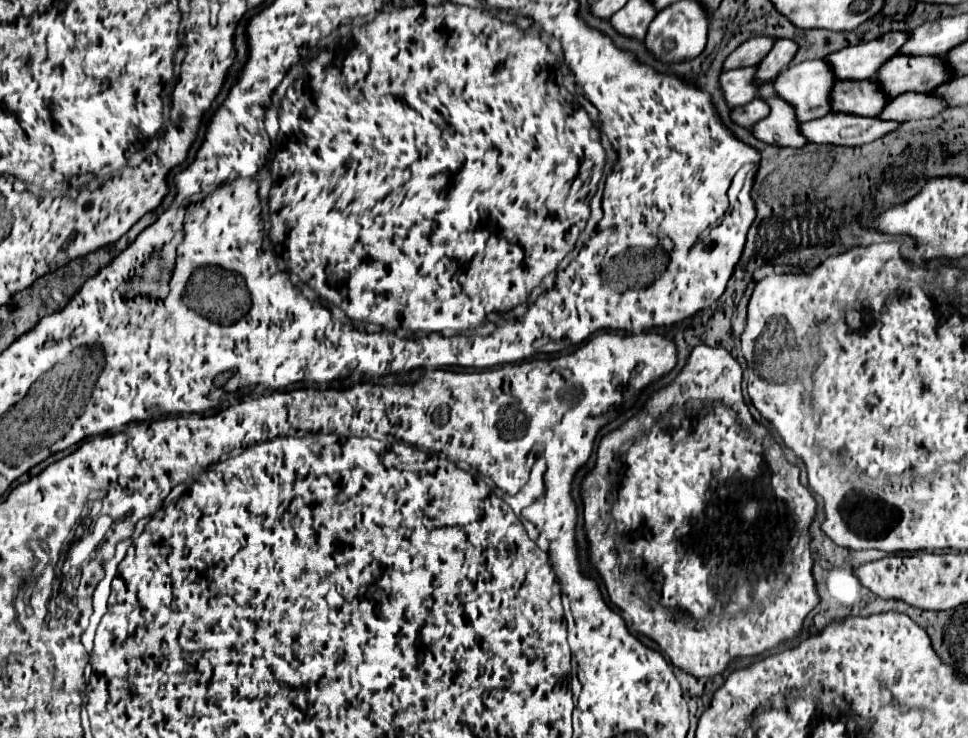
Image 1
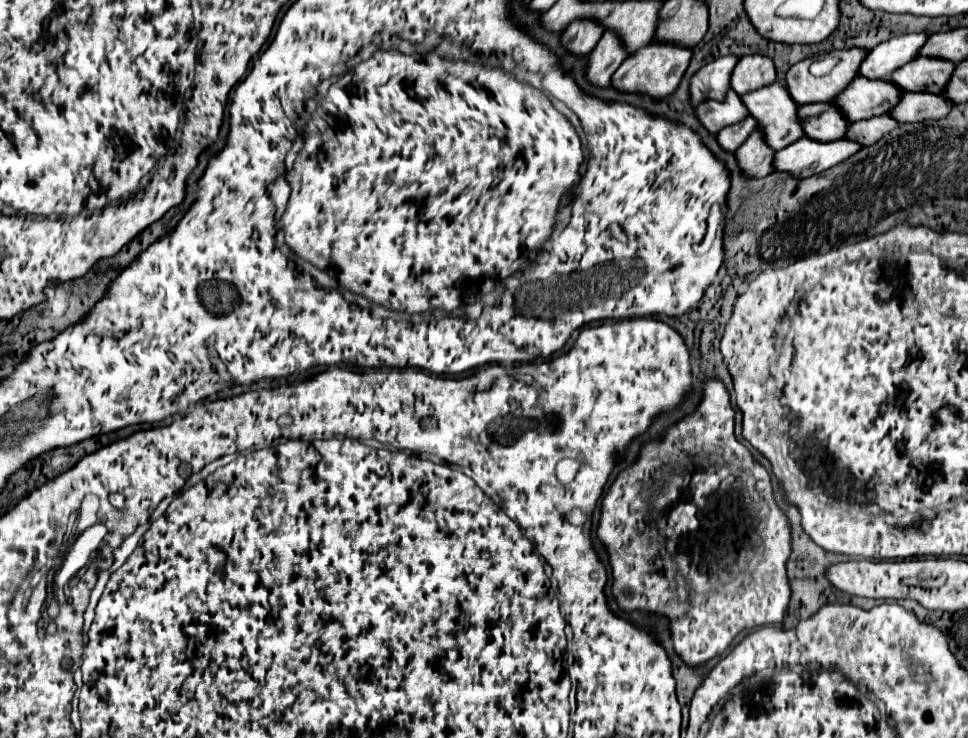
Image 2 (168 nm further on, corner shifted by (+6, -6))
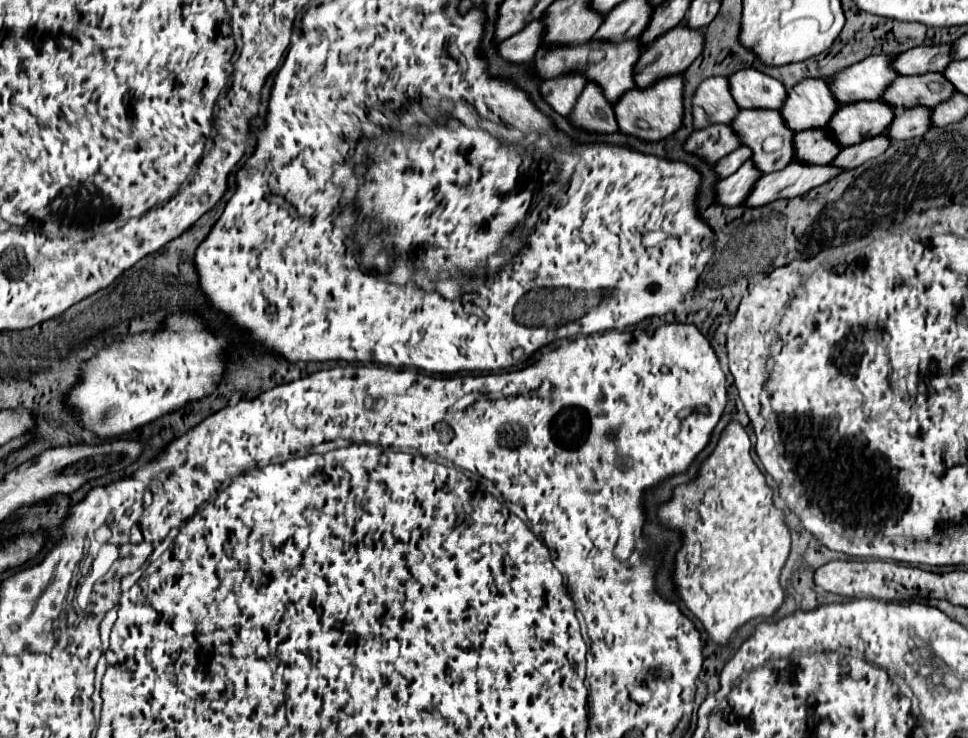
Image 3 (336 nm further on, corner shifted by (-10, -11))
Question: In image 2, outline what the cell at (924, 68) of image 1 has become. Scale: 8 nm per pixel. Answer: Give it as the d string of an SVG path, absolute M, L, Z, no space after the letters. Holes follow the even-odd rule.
M858 76L842 94L836 104L844 108L848 120L864 120L888 114L900 100L902 90L890 80L870 80Z

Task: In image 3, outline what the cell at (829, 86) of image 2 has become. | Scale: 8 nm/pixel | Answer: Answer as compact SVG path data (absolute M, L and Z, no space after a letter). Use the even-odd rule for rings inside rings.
M804 79L788 91L780 115L784 117L786 127L798 133L804 129L826 127L836 109L838 103L824 79Z

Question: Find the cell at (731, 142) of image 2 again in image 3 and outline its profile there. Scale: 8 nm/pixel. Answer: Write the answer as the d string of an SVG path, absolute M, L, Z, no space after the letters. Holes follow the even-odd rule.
M738 147L736 151L732 151L730 155L722 157L722 159L714 165L714 173L718 175L718 179L724 179L724 177L736 173L738 167L740 167L746 159L748 159L748 149L740 149L740 147Z

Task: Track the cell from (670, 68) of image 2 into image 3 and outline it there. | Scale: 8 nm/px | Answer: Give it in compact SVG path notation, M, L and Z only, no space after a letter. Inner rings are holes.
M672 75L656 81L652 87L640 91L632 89L630 93L624 93L620 101L614 105L614 115L618 121L618 129L624 135L632 135L636 139L654 143L660 139L666 139L682 125L682 75Z

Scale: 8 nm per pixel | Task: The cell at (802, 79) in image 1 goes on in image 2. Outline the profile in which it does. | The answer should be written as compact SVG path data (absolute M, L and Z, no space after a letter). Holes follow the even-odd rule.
M776 80L770 86L750 92L742 98L750 116L758 120L764 130L764 138L774 150L786 148L800 136L804 136L798 104L792 100L784 80Z

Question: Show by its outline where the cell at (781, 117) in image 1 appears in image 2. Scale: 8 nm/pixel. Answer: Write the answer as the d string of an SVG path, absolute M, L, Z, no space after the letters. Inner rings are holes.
M760 126L736 150L740 168L750 176L766 176L768 172L772 172L774 156L776 156L776 150L768 148L768 142L764 142L764 132L760 130Z

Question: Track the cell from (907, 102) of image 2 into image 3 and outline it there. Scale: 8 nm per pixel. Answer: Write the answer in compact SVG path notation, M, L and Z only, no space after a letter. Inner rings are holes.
M920 107L896 109L894 119L886 129L886 137L892 141L904 141L904 139L914 139L924 135L930 129L928 113L930 109L920 109Z

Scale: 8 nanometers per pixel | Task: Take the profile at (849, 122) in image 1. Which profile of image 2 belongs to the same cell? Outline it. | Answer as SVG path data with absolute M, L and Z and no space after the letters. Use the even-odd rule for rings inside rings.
M808 136L792 142L788 148L776 152L776 170L792 172L792 176L812 176L826 168L832 168L862 146L850 138L840 138L834 142L818 142Z

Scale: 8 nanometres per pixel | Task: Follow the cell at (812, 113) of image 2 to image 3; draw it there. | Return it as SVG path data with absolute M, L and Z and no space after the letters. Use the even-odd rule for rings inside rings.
M808 129L792 137L794 161L804 165L828 165L838 153L840 147L832 141L826 129Z

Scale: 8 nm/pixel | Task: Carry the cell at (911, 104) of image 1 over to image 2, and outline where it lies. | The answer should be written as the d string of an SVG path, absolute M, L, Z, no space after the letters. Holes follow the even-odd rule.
M882 114L882 116L852 122L846 136L852 136L852 140L860 140L862 146L868 146L898 126L900 122L896 118L892 118L890 114Z

